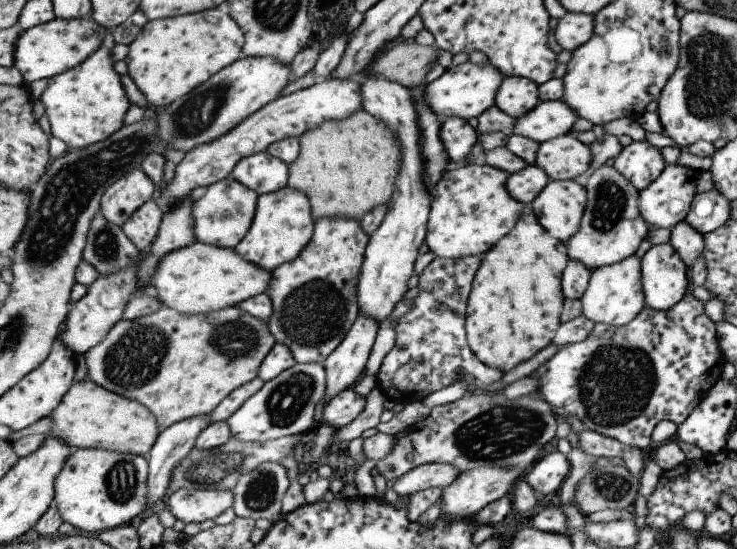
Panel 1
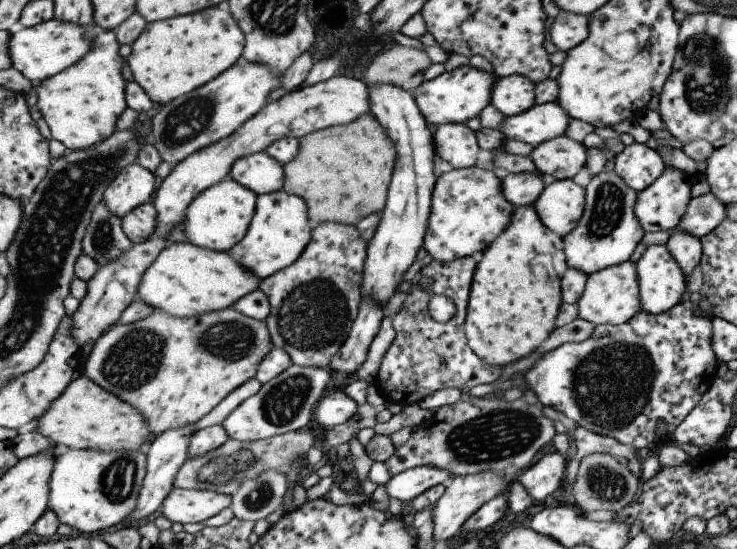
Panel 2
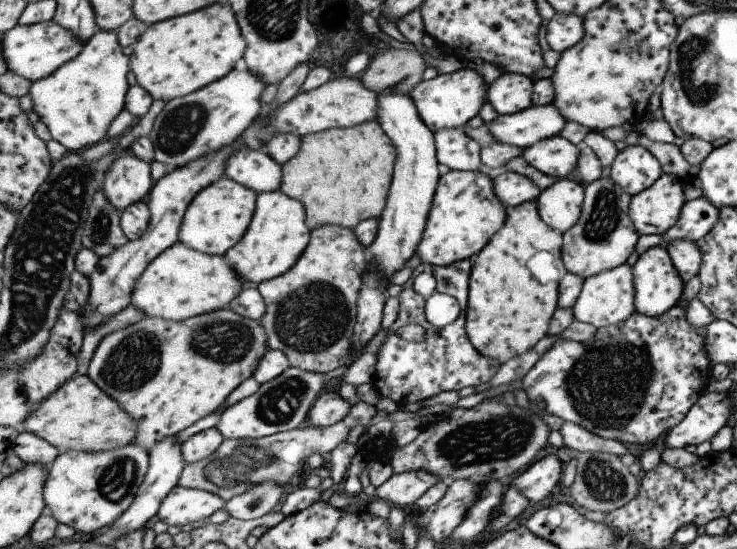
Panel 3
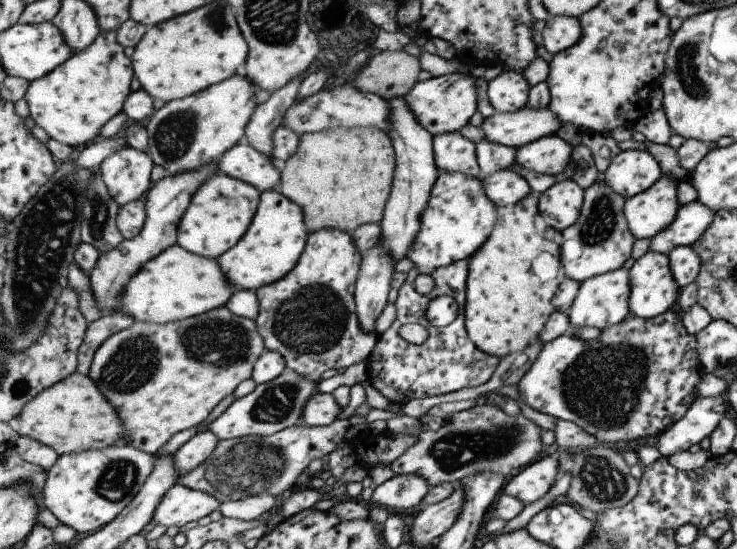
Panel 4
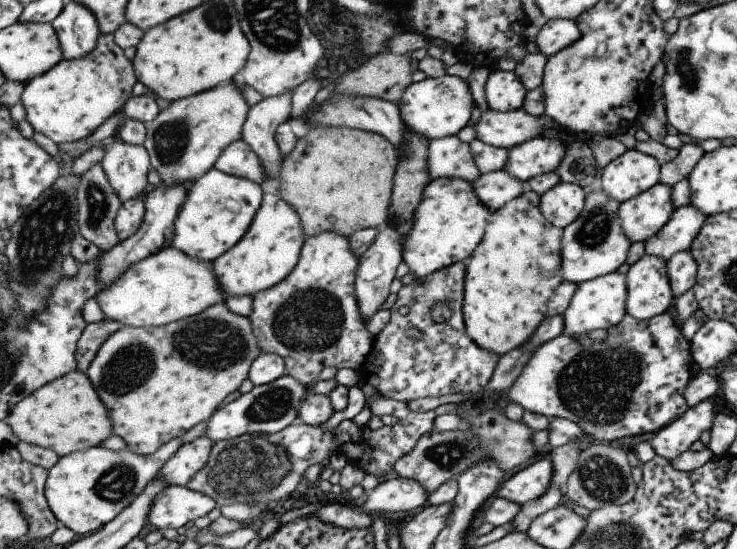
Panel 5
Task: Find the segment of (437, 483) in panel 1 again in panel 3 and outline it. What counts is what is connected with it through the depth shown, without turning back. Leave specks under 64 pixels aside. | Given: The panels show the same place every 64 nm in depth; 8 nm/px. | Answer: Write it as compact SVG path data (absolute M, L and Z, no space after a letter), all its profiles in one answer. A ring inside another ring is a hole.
M427 470L394 473L377 489L376 497L383 498L391 506L411 506L439 481L435 474Z

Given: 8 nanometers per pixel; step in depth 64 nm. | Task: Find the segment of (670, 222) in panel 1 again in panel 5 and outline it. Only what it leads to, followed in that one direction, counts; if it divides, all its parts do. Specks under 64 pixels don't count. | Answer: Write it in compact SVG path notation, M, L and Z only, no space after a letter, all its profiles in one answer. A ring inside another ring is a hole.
M657 182L619 207L621 226L632 242L648 241L671 218L671 186Z

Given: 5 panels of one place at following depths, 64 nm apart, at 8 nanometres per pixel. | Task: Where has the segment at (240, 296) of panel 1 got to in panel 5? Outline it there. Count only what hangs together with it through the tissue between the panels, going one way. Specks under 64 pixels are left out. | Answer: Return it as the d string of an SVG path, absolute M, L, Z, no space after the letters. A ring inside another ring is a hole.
M171 245L147 260L133 264L121 280L99 290L95 298L101 304L106 318L117 320L125 327L145 328L168 325L204 313L211 306L224 303L228 296L217 278L214 262L191 258L183 250Z

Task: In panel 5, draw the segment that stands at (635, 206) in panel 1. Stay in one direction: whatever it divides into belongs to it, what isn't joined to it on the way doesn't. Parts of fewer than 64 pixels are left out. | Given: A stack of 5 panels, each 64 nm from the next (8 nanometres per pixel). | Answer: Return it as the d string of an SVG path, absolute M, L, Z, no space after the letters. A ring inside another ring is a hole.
M603 188L587 193L584 212L572 225L564 228L564 244L562 245L562 269L564 280L583 284L594 278L611 274L619 266L623 266L629 248L633 243L621 226L619 207L621 202L613 200Z

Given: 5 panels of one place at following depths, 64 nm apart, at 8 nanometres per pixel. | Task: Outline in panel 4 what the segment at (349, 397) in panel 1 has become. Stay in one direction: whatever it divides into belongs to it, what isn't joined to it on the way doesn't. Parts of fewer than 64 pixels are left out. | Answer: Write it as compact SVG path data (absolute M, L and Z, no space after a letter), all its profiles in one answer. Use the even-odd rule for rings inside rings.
M316 392L312 400L305 406L304 418L302 423L309 426L329 426L333 424L338 416L343 414L343 408L333 393Z

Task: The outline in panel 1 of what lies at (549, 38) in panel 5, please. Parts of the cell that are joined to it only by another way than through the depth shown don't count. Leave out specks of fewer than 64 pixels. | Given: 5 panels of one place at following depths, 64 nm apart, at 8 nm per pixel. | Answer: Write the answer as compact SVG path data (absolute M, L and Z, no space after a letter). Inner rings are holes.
M567 11L558 20L554 34L563 48L574 51L587 44L595 34L595 14Z

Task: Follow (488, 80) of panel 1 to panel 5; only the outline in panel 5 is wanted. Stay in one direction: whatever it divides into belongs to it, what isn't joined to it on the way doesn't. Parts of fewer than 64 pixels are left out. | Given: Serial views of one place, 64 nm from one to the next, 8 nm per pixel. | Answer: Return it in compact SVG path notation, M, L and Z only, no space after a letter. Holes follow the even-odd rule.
M446 74L441 78L427 77L413 83L398 102L406 125L429 141L456 135L470 125L471 110L476 105L472 86L465 78Z

